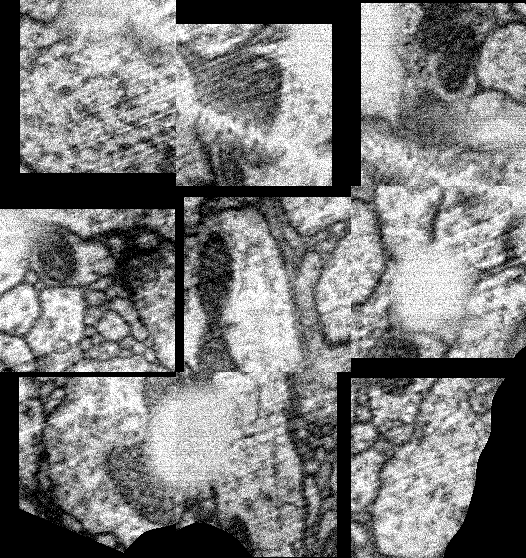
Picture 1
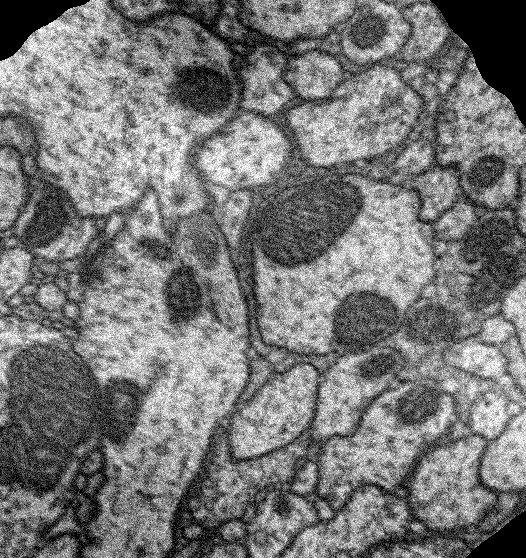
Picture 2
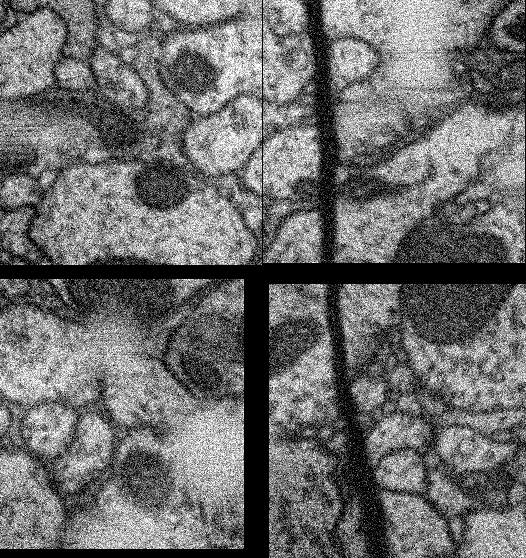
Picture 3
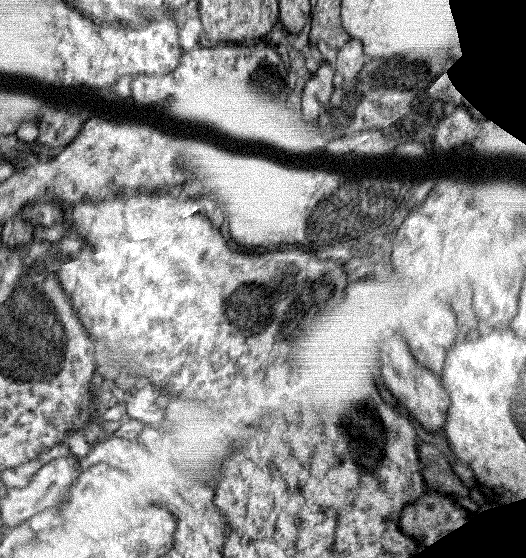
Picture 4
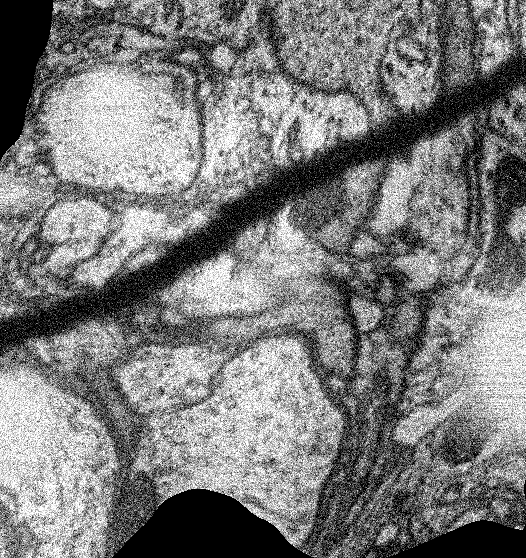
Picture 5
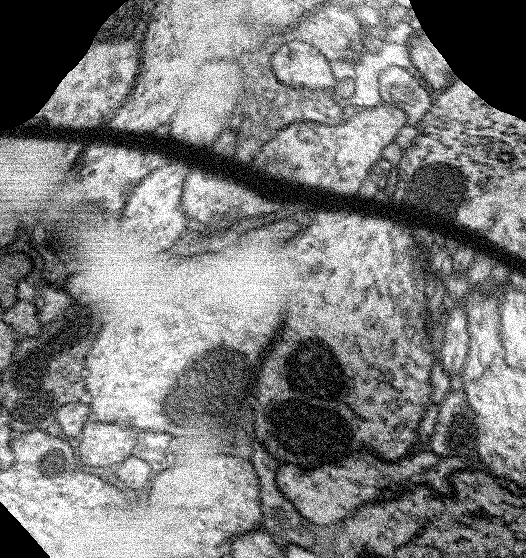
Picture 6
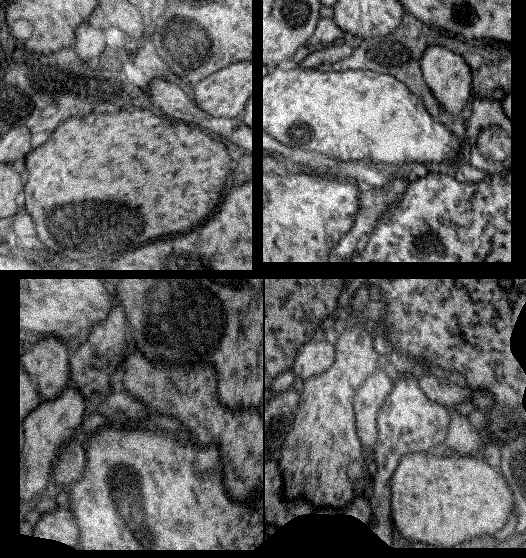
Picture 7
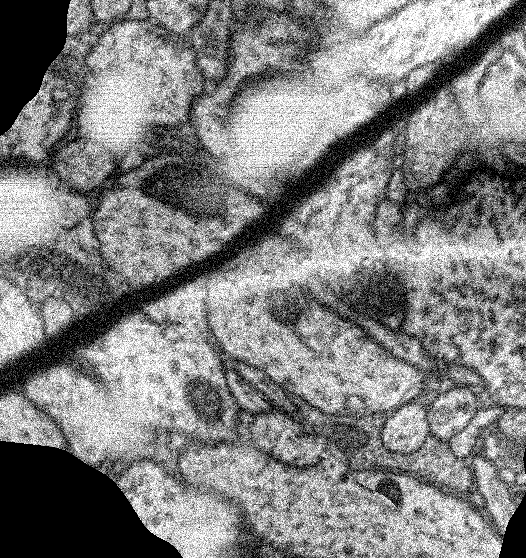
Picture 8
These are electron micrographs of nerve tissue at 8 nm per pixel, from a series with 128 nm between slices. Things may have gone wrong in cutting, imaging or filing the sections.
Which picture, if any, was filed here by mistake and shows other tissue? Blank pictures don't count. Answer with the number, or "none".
5

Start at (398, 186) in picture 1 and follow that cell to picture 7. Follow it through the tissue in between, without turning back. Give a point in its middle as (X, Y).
(225, 93)

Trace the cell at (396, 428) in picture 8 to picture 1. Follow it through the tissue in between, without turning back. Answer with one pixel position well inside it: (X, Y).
(359, 483)

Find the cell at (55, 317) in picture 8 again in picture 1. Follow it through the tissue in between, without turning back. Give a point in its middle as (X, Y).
(484, 105)

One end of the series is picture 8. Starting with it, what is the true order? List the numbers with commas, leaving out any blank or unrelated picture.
8, 7, 6, 4, 3, 2, 1

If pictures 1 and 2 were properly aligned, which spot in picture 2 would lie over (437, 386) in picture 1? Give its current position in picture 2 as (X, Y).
(311, 532)

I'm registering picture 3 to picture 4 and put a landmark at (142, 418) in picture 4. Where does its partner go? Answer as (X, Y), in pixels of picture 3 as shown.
(365, 411)

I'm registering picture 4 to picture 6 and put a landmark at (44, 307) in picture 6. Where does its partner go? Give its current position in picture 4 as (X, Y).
(331, 82)

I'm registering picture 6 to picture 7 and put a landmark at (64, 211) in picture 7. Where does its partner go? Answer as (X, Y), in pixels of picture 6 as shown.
(175, 395)

